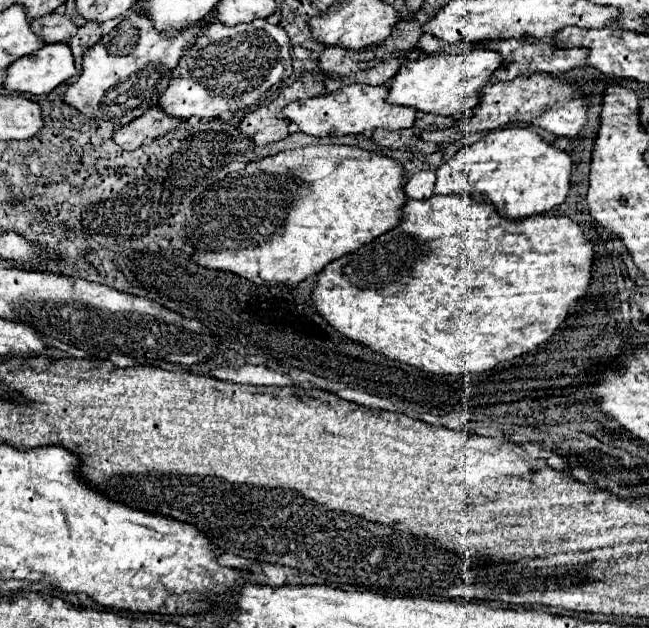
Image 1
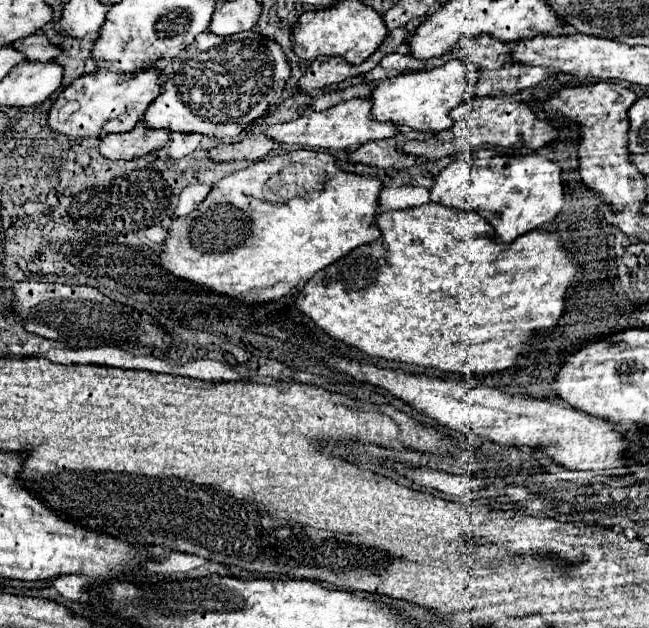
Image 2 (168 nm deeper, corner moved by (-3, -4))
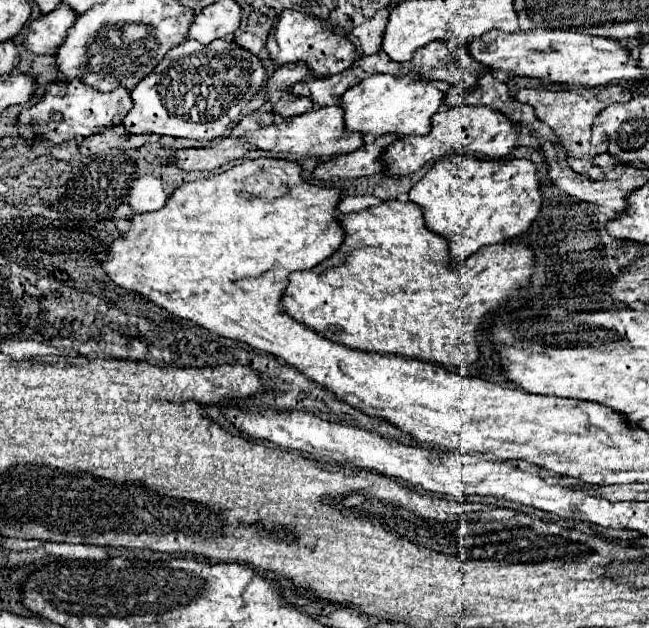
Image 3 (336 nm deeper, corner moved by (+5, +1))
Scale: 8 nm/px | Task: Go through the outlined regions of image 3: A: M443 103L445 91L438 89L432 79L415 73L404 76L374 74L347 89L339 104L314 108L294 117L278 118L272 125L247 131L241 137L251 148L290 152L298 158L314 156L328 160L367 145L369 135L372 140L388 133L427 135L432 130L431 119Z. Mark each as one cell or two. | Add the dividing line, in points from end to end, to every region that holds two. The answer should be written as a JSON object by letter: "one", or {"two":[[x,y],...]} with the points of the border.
{"A":{"two":[[340,103],[345,125],[351,131],[361,132],[367,137]]}}

